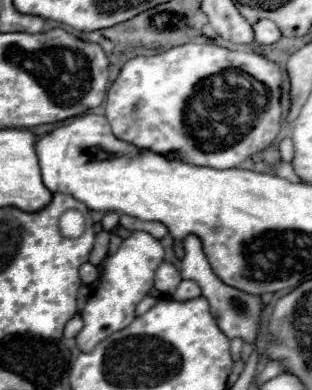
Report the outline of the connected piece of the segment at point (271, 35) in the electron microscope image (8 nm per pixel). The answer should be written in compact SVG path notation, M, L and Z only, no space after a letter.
M262 19L254 25L254 37L256 37L256 43L260 43L260 45L272 45L282 37L282 33L276 27L276 23Z

